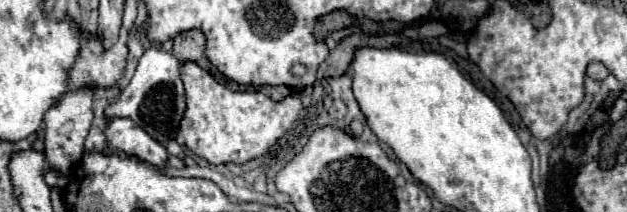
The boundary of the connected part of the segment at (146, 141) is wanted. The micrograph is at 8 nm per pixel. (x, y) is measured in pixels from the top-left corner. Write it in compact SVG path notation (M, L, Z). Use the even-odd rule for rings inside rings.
M113 119L105 127L105 137L111 149L119 149L125 155L135 155L137 159L163 169L167 165L167 149L157 143L147 131L137 127L131 119Z

